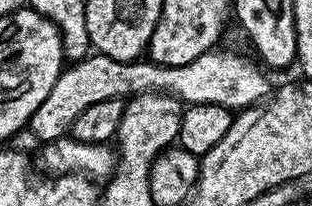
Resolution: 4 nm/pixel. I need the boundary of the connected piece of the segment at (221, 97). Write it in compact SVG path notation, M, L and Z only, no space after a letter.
M217 52L204 53L199 55L199 59L179 67L154 65L148 59L127 62L100 55L85 57L72 67L62 68L51 95L47 95L47 99L43 99L41 106L33 112L28 128L40 134L42 142L53 141L66 136L72 130L75 119L79 119L91 103L103 103L103 99L116 97L128 99L146 91L172 93L189 105L222 105L234 111L264 102L270 96L266 70L260 64L257 66L237 53Z

